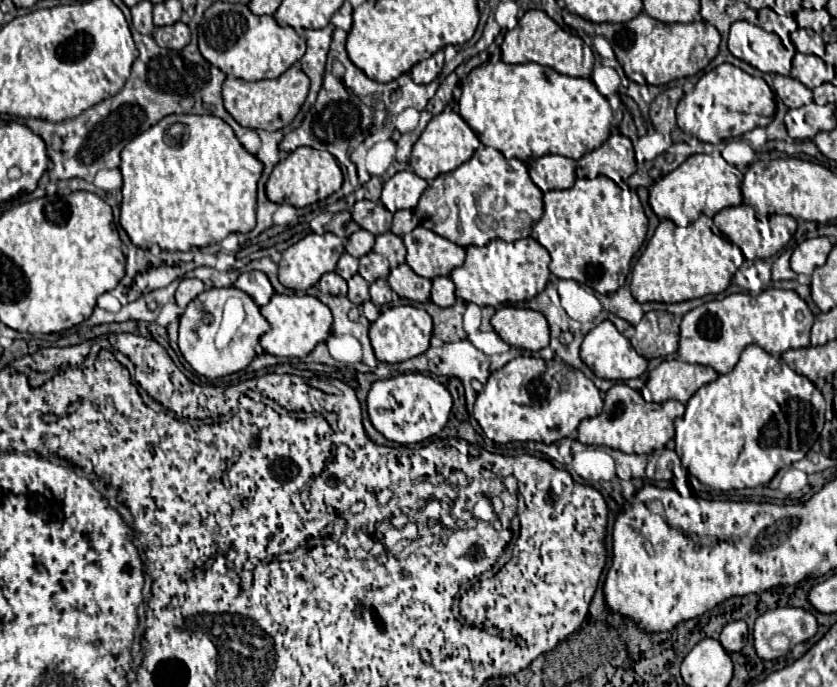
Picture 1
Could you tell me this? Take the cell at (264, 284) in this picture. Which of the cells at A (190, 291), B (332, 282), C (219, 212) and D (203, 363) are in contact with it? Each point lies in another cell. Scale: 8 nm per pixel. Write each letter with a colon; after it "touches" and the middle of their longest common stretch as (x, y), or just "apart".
A: apart
B: apart
C: apart
D: touches (247, 295)

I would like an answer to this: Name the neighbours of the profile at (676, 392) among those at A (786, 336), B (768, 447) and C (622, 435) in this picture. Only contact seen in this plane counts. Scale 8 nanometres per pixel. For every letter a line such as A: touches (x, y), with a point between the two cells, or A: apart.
A: touches (702, 364)
B: touches (701, 387)
C: touches (660, 401)

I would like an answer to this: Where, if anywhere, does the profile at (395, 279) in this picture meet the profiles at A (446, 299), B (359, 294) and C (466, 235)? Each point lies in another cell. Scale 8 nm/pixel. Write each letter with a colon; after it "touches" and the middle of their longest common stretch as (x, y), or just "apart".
A: touches (430, 290)
B: apart
C: apart

